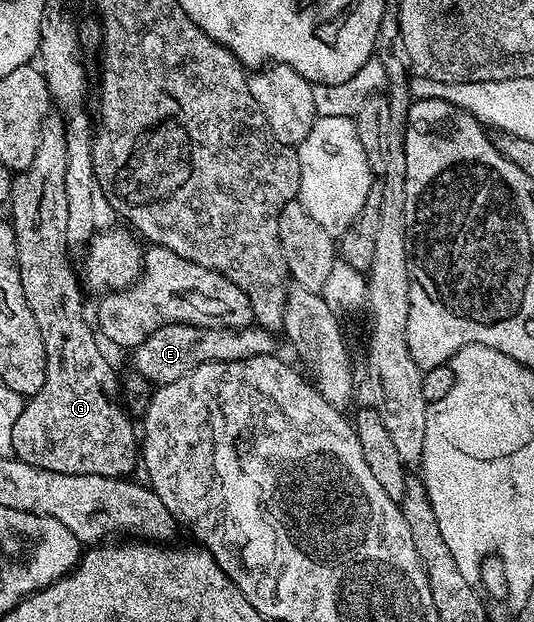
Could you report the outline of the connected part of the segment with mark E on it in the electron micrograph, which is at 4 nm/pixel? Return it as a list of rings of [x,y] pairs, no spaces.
[[[169,323],[155,329],[155,333],[147,337],[147,341],[132,348],[132,370],[142,375],[150,385],[164,385],[179,381],[179,377],[187,377],[187,373],[204,363],[226,363],[250,359],[256,355],[272,355],[278,350],[277,338],[274,332],[256,325],[237,330],[227,327],[196,327],[190,323]]]

